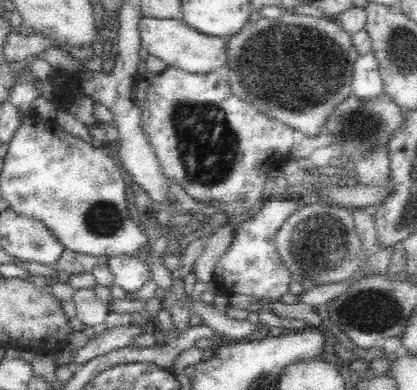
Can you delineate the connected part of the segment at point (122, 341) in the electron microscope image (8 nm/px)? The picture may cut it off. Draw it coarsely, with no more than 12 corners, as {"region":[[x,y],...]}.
{"region":[[126,324],[107,328],[88,340],[68,364],[76,368],[96,356],[124,348],[156,329]]}

